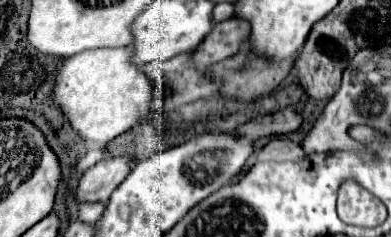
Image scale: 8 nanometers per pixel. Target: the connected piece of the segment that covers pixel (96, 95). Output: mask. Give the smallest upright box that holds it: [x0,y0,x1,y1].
[51,46,153,144]

